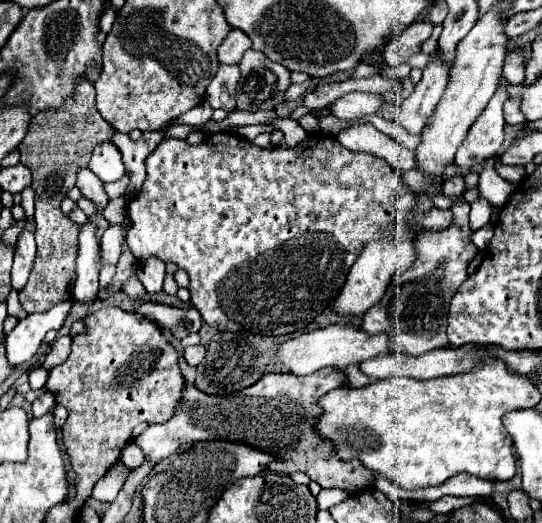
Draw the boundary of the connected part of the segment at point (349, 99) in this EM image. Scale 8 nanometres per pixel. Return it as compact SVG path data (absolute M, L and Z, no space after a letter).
M348 93L344 97L340 97L338 101L334 101L330 105L332 115L336 115L338 119L344 121L352 121L352 119L360 119L366 115L376 115L382 107L384 99L376 93Z

